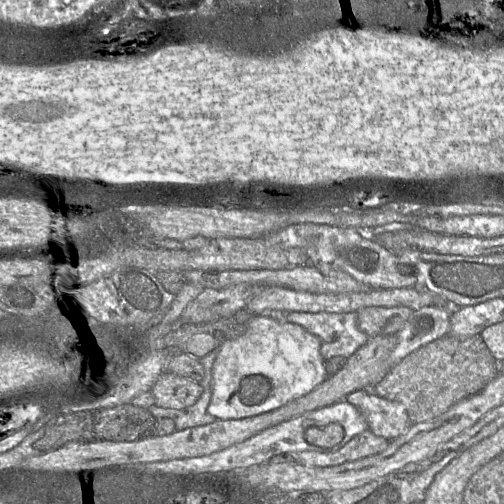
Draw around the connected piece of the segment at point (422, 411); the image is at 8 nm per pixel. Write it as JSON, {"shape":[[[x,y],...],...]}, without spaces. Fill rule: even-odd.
{"shape":[[[451,335],[437,339],[394,364],[371,390],[383,398],[406,407],[412,424],[432,420],[459,401],[481,391],[499,374],[497,361],[482,338],[457,338]]]}

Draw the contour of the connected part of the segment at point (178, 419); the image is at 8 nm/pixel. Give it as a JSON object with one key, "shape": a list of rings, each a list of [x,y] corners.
{"shape":[[[219,347],[200,358],[204,370],[203,379],[200,383],[203,387],[203,391],[199,399],[193,405],[176,409],[161,407],[154,403],[148,408],[148,410],[156,418],[171,418],[178,430],[209,424],[217,420],[215,416],[209,413],[208,406],[212,396],[213,364],[218,351]]]}

